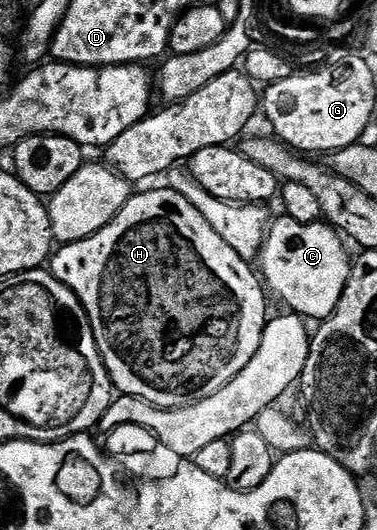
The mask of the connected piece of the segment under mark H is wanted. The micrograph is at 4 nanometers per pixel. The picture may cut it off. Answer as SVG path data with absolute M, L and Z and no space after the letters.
M170 186L162 187L155 188L152 192L136 191L116 216L101 230L97 230L97 234L72 244L62 245L52 255L49 271L69 290L73 290L73 294L77 294L87 315L87 321L91 323L90 332L97 338L99 353L103 365L107 367L107 375L111 377L112 385L122 395L136 396L162 408L184 408L209 398L209 394L217 394L217 390L233 382L233 378L237 378L237 374L241 374L241 370L249 366L249 358L253 358L253 354L257 354L261 346L263 328L269 319L269 296L260 273L248 261L243 260L241 254L237 254L237 250L233 250L233 246L229 246L229 242L225 242L225 238L221 238L221 234L217 234L213 226L209 226L209 222L205 222L201 210L197 210L197 206L193 206L184 196L174 192Z

